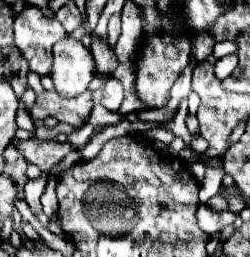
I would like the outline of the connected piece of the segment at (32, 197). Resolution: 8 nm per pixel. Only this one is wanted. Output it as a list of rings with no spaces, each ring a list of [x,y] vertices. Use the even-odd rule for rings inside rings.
[[[42,173],[38,179],[28,181],[28,183],[26,183],[26,189],[24,189],[24,195],[26,195],[24,199],[26,199],[26,203],[28,203],[34,215],[38,215],[38,213],[42,211],[42,205],[40,205],[40,195],[44,193],[46,175],[48,175],[48,173]]]

